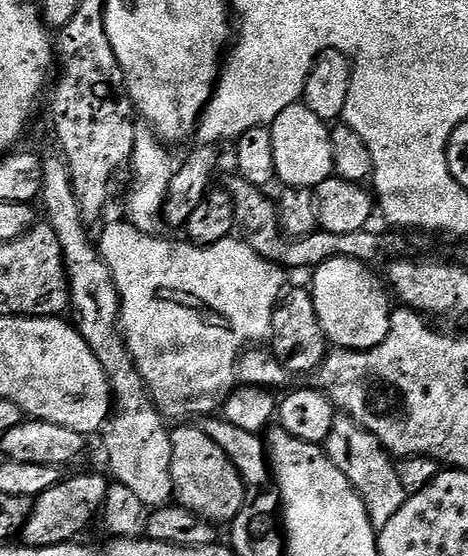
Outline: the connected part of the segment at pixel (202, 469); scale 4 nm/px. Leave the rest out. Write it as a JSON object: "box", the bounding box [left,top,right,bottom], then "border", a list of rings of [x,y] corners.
{"box":[171,423,249,523],"border":[[[183,423],[180,429],[171,429],[171,483],[175,488],[174,500],[184,509],[203,517],[206,521],[220,523],[231,521],[245,509],[243,500],[249,497],[237,467],[217,447],[201,427]]]}

